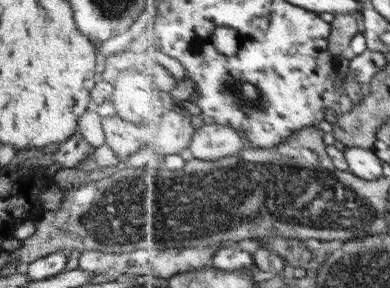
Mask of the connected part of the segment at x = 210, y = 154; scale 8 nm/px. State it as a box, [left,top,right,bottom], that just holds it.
[188,124,249,161]

